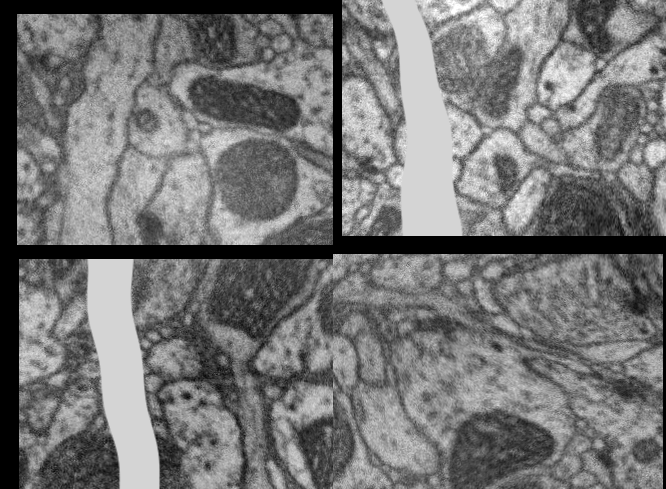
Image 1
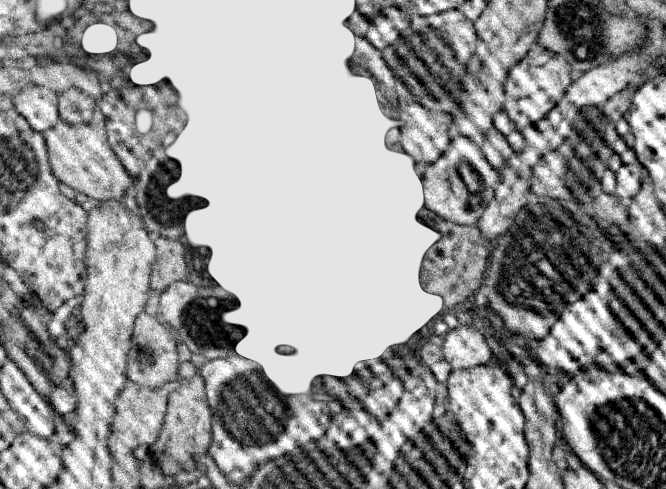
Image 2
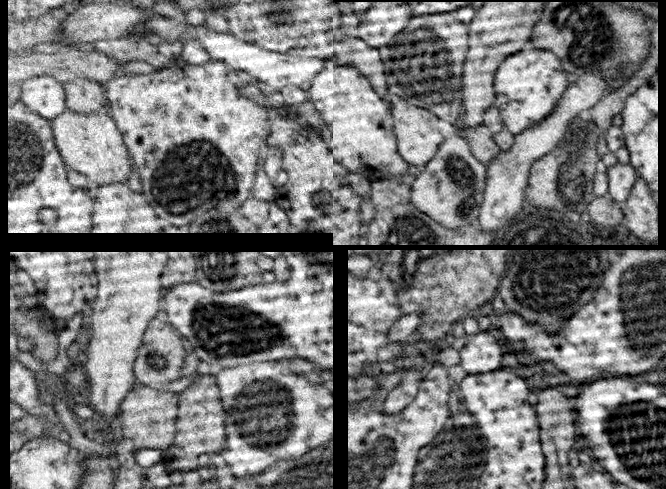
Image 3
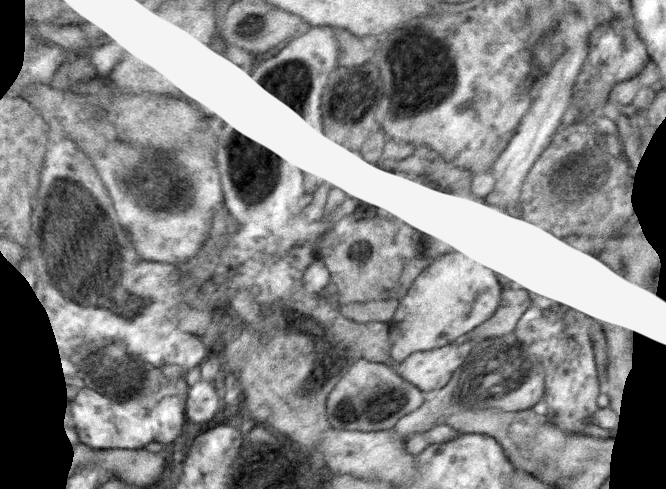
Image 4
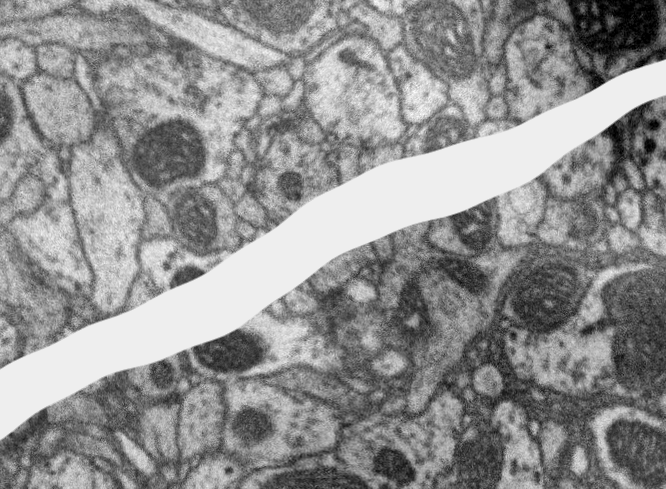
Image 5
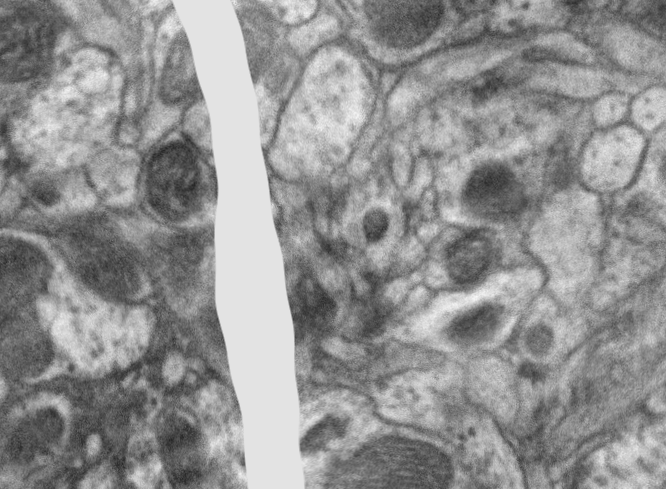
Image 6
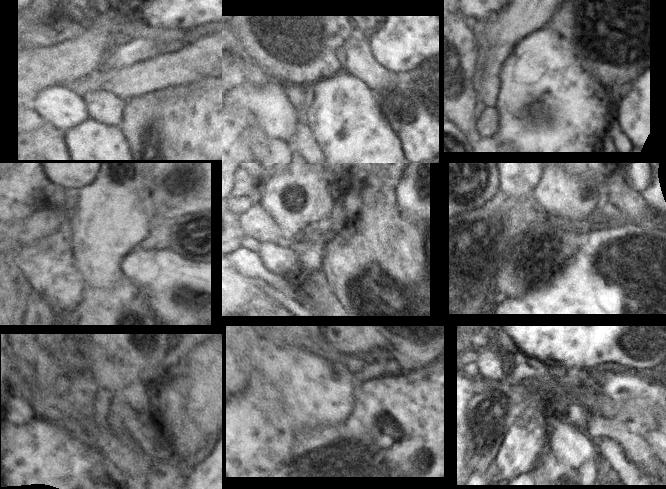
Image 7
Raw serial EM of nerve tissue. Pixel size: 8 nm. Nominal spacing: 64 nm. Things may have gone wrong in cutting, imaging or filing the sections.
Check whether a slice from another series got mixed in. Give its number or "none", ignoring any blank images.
none

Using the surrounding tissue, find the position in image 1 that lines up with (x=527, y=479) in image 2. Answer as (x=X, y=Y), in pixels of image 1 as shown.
(x=245, y=488)

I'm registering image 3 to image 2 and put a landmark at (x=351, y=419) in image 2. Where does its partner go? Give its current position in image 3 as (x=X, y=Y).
(x=366, y=424)

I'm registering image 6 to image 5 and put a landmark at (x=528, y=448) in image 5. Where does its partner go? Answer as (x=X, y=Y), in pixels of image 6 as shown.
(x=138, y=437)

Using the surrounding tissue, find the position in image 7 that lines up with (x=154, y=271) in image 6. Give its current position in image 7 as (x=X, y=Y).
(x=491, y=266)

